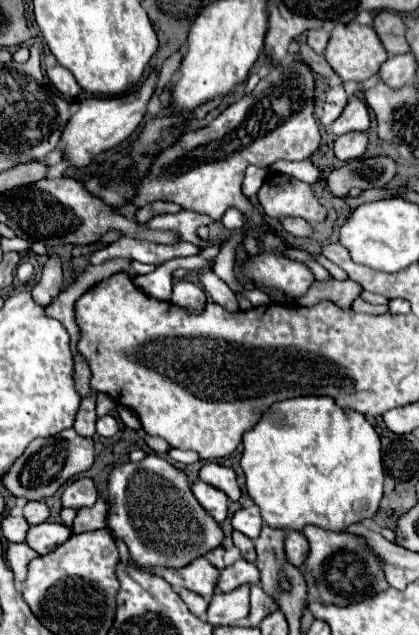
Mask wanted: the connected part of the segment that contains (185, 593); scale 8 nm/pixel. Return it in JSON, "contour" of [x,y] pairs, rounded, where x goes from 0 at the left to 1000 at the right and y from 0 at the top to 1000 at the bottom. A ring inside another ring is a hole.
{"contour":[[[434,926],[434,929],[430,929],[430,942],[444,948],[444,954],[453,957],[458,967],[487,973],[487,967],[492,967],[492,961],[496,961],[496,945],[492,945],[487,939],[473,939],[473,935]]]}

